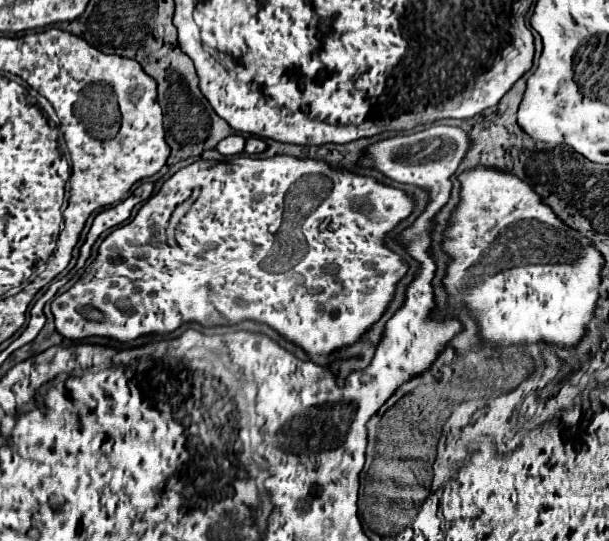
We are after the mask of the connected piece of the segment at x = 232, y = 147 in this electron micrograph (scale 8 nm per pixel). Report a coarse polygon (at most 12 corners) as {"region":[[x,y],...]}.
{"region":[[231,135],[217,145],[221,155],[239,155],[245,149],[241,135]]}

